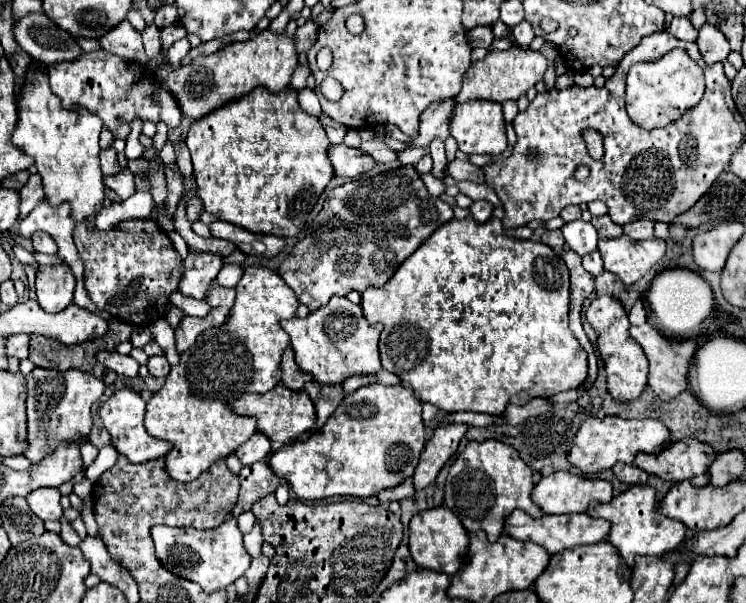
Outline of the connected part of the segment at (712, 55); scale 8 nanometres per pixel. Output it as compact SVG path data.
M710 23L702 25L696 43L698 43L700 53L708 65L718 63L718 61L726 61L726 57L730 53L730 45L728 45L726 37Z

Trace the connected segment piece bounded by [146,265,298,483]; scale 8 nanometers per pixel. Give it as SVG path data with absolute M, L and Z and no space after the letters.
M246 267L242 279L236 285L236 303L224 327L212 327L204 331L204 335L198 335L194 347L180 355L180 363L172 367L164 387L154 393L154 397L146 405L146 431L158 439L168 439L174 445L166 455L166 469L172 479L184 483L196 479L216 459L234 453L256 431L256 419L236 415L230 405L246 391L270 391L280 383L280 357L290 339L280 327L278 319L292 319L296 307L298 299L294 291L284 283L278 273L268 267Z

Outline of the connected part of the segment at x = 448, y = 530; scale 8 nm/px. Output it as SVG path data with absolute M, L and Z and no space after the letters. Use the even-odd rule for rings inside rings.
M436 507L432 511L422 511L412 517L410 521L410 539L408 547L412 553L412 559L418 567L434 569L446 575L454 575L460 569L460 563L464 563L464 551L468 551L468 531L464 531L464 525L448 507Z

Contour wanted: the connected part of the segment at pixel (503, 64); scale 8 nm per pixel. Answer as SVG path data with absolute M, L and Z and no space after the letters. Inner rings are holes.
M516 45L506 51L490 49L490 53L482 61L472 63L472 67L464 73L462 89L454 99L456 103L466 103L470 99L488 99L488 101L498 101L498 103L504 103L508 99L516 101L530 87L542 81L544 71L546 71L546 59L540 51L530 51L530 49L522 51Z

